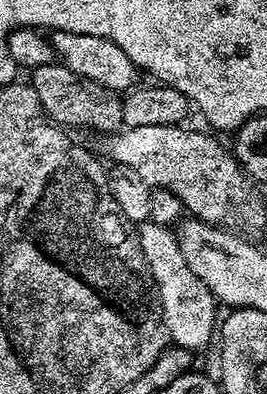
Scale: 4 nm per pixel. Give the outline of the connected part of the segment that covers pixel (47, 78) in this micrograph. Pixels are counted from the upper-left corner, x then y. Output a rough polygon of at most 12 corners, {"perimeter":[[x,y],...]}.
{"perimeter":[[58,61],[29,82],[43,114],[67,129],[114,133],[122,98]]}

